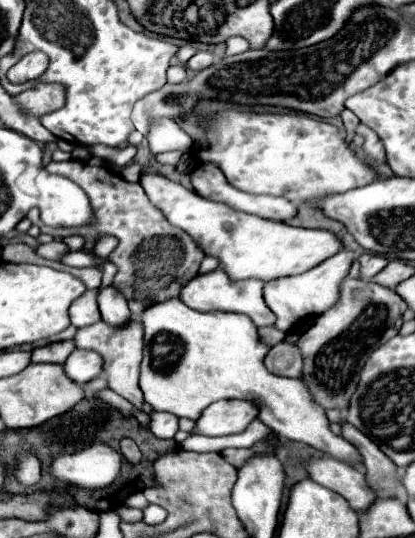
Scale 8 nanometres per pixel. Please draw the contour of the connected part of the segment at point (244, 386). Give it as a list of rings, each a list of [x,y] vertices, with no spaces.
[[[170,299],[160,305],[148,307],[142,313],[142,323],[144,323],[144,359],[140,365],[140,389],[144,393],[144,401],[152,405],[156,411],[168,411],[174,413],[176,417],[188,417],[196,421],[198,415],[214,401],[220,399],[252,401],[260,411],[262,423],[274,429],[280,437],[306,443],[348,465],[362,463],[362,457],[356,451],[356,447],[348,443],[344,437],[338,437],[330,431],[330,421],[324,409],[312,401],[312,395],[308,393],[308,389],[300,379],[278,377],[266,371],[262,361],[266,357],[268,347],[260,343],[258,327],[246,315],[220,313],[220,311],[200,313],[186,307],[180,299]]]

